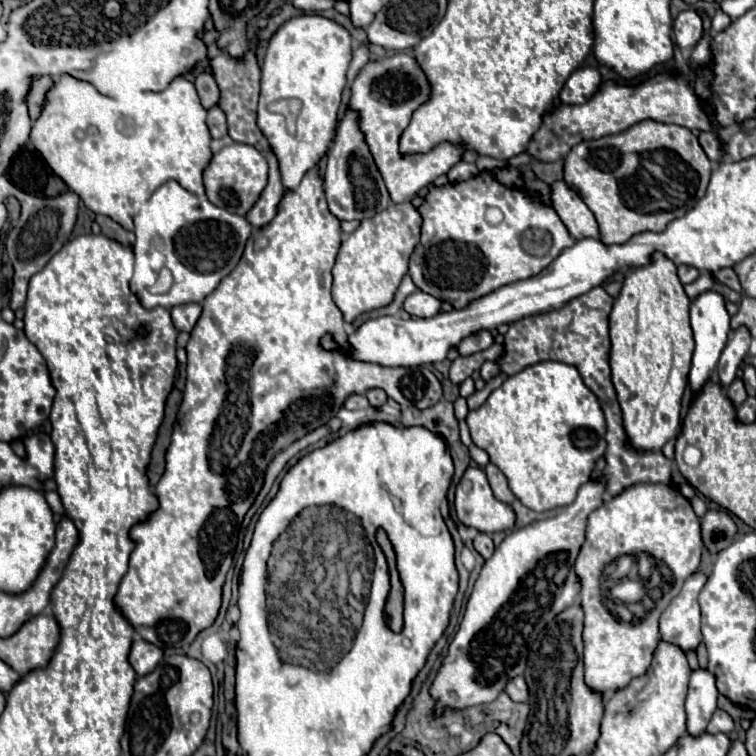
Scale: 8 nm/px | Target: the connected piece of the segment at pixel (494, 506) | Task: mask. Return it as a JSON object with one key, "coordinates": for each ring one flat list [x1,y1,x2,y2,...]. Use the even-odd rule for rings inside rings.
{"coordinates":[[468,468,456,488,456,514,462,524,480,532,504,532,514,528,516,514,510,504,494,498,482,468]]}

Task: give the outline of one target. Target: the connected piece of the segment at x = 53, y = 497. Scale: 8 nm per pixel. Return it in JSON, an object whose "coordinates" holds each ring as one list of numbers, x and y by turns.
{"coordinates":[[56,491,46,492,45,498,54,514,59,514,59,515,64,514,65,510,61,498]]}

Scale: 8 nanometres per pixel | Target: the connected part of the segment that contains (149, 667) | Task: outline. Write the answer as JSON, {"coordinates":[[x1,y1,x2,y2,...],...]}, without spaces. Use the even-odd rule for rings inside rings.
{"coordinates":[[136,636,128,660,132,662,132,668,136,670,136,674,144,676,144,674,150,674,158,666,162,656,164,656,162,648,154,646,152,642,146,642,142,636]]}

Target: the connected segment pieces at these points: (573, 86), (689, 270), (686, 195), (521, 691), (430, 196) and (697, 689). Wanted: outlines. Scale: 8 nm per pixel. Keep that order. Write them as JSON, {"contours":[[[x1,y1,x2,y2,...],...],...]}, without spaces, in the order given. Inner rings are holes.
{"contours":[[[590,66,578,68,566,80,566,84,560,92,560,100,568,102,568,104,586,102,596,92,598,84,600,84,600,72,596,68,590,68]],[[680,264,680,266,678,266,678,276,680,276,682,284,692,284,692,282,700,276,700,272,698,272,696,268,692,268,692,266]],[[642,120,628,130,618,132,616,136,580,142,570,150,564,162,564,182,576,190,576,194,594,212,600,228,600,240,606,246,626,244,632,236,642,232,664,232,672,220,688,214,698,204,698,200,704,198,710,174,712,164,704,154,698,138,684,126,656,120]],[[514,678,512,682,508,682,506,686,506,694,514,700,514,702,528,702,528,688,524,678]],[[480,172,478,176,474,176,466,182,454,182,454,184,446,184,440,188,432,188,426,194,424,204,418,210,422,216,422,238,410,256,410,276,422,292,426,292,438,300,450,302,452,308,456,308,456,310,466,308,470,302,480,300,482,296,486,296,506,284,526,280,526,278,540,274,540,270,548,268,560,256,562,250,566,250,568,246,572,246,572,242,576,242,552,206,546,206,546,204,534,200,534,196,528,188,508,188,508,186,500,184,490,172],[488,206,498,206,504,212,504,220,498,224,498,228,490,226,484,220,484,212],[532,226,546,228,548,232,554,234,554,248,542,258,534,258,520,248,520,234]],[[706,668,692,670,688,700,686,700,688,734,706,732,706,726,716,710,716,700,718,700,716,676]]]}

